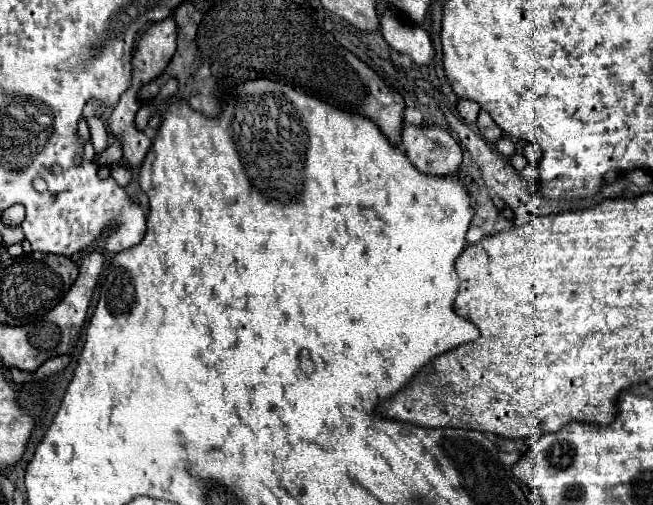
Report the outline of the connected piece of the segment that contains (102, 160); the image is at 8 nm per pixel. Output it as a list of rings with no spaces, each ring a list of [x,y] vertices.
[[[113,141],[113,145],[107,147],[105,153],[101,153],[99,157],[95,157],[95,161],[97,161],[99,165],[111,165],[111,163],[119,163],[121,157],[123,157],[121,145],[117,145],[117,141]]]

